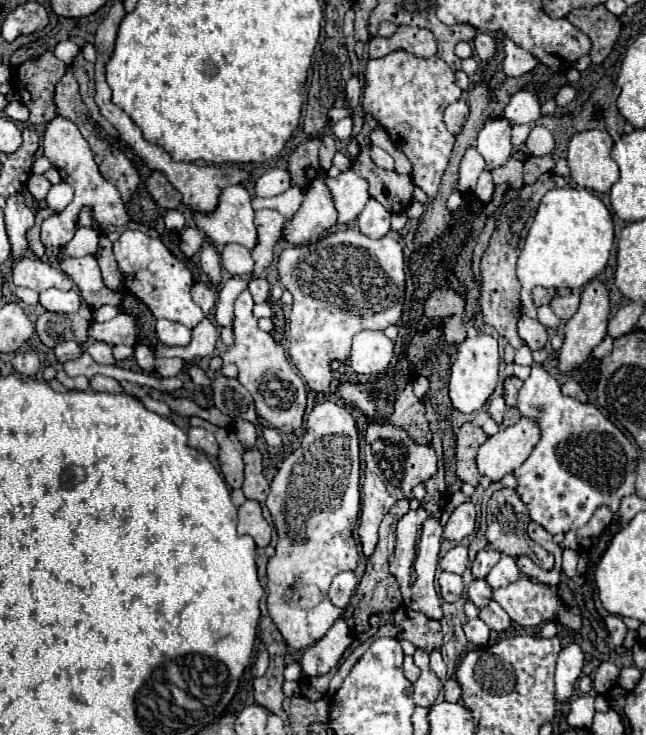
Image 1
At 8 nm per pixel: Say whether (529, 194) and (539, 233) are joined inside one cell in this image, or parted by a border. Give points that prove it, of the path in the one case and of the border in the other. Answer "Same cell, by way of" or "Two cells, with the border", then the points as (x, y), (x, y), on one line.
Two cells, with the border (521, 311), (521, 283), (516, 273), (516, 263), (519, 254), (522, 252), (526, 235), (544, 195), (552, 189), (565, 187), (568, 183)

